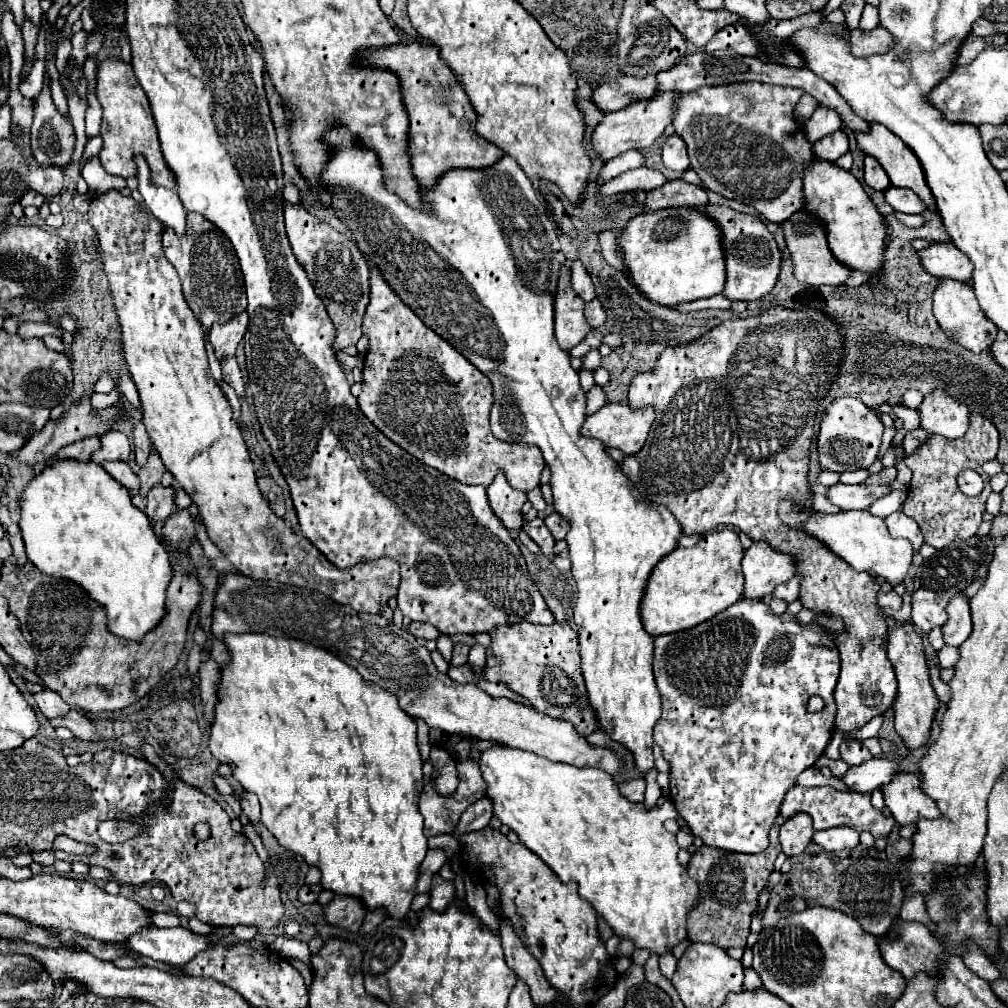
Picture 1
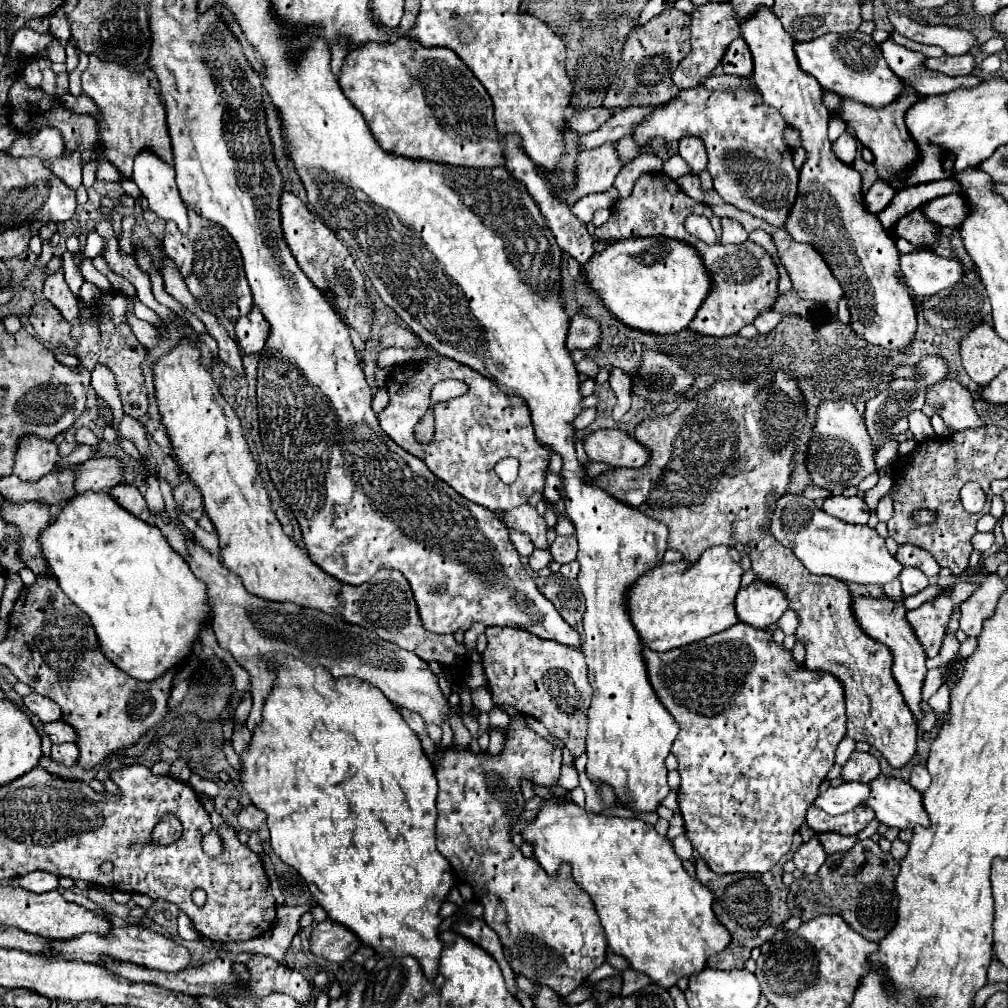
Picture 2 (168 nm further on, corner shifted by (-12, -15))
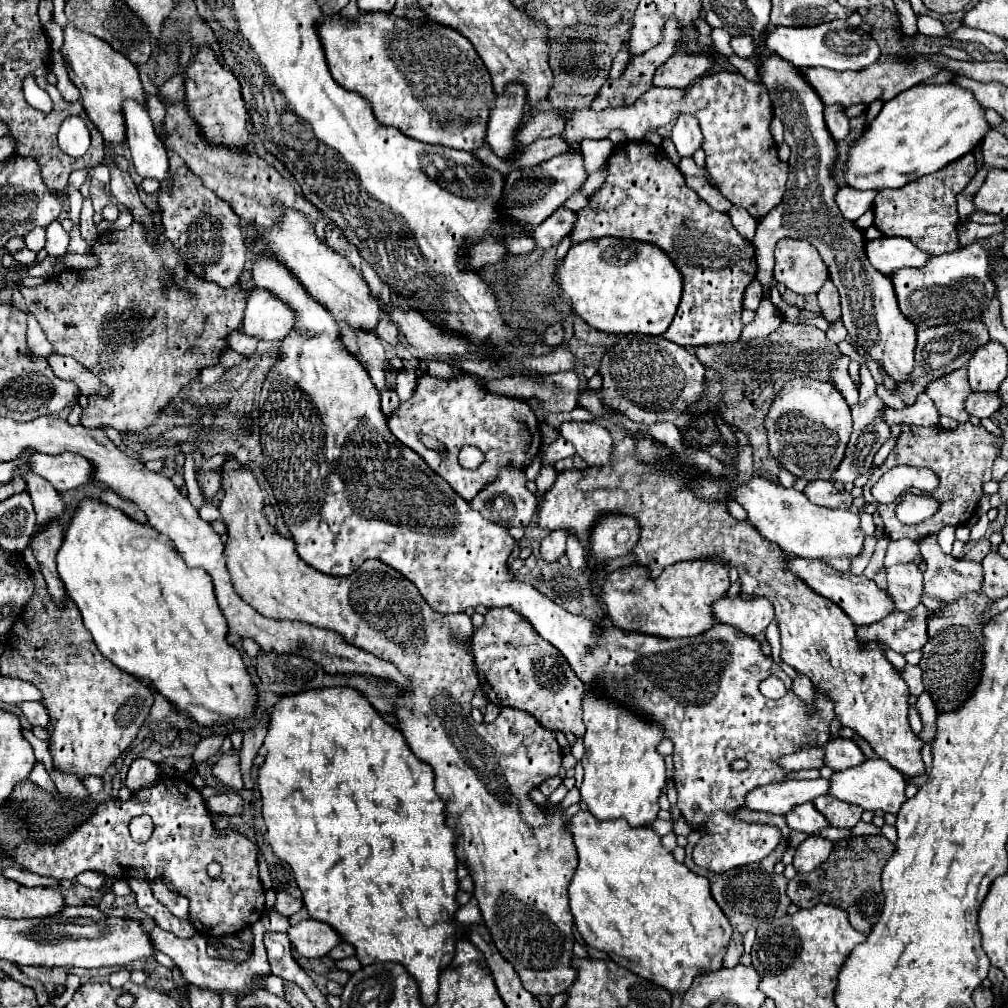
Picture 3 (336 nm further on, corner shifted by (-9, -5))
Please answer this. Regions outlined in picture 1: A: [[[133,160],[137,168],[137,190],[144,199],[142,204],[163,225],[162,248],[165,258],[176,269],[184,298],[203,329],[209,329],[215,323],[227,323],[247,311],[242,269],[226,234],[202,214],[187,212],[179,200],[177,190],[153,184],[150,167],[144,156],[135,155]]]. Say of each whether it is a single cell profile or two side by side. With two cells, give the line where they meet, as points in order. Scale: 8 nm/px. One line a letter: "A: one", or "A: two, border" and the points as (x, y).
A: two, border (187, 212), (185, 214), (184, 233), (181, 236), (177, 235), (169, 227), (163, 227)

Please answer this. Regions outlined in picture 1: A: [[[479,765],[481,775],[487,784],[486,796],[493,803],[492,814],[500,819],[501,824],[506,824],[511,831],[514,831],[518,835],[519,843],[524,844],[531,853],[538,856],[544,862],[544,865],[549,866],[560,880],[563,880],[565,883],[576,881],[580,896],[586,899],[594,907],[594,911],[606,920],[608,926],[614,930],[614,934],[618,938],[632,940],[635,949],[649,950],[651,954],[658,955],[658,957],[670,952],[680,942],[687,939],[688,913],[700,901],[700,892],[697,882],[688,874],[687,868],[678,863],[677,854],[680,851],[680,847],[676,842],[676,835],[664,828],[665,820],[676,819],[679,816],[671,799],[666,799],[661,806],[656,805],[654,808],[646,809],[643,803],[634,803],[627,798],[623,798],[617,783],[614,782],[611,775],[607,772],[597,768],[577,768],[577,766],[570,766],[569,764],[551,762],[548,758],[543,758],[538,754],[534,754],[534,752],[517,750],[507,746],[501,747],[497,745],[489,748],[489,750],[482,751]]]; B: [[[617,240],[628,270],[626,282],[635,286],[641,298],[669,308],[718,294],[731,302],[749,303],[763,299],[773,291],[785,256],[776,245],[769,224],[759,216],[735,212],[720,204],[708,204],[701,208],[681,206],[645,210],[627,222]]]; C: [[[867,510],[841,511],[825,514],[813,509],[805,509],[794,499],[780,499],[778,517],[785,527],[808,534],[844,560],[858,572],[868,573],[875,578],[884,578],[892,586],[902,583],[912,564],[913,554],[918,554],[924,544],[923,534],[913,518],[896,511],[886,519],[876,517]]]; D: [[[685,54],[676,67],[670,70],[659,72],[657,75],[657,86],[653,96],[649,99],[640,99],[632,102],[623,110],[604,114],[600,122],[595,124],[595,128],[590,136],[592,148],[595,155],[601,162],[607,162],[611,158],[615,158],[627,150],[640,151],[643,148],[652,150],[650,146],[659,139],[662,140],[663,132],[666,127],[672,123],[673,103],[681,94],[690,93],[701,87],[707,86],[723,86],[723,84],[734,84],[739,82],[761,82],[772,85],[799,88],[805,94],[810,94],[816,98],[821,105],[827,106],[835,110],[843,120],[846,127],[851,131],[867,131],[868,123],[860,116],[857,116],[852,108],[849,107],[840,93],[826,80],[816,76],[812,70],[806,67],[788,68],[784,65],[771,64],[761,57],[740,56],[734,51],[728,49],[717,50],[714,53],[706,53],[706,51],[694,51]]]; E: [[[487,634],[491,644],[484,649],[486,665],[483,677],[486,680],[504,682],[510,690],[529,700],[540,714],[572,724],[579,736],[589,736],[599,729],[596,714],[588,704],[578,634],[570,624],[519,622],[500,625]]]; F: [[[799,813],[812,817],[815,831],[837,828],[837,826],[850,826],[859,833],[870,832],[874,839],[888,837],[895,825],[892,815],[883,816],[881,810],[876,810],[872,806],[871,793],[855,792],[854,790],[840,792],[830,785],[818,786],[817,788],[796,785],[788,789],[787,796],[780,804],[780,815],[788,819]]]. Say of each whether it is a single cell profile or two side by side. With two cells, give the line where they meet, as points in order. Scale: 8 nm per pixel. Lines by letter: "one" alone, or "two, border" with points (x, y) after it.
A: one
B: two, border (700, 208), (722, 233), (725, 280), (721, 293)
C: two, border (884, 520), (887, 531), (894, 537), (906, 539), (911, 544), (914, 553)
D: two, border (680, 94), (674, 91), (666, 91), (650, 98)
E: one
F: one

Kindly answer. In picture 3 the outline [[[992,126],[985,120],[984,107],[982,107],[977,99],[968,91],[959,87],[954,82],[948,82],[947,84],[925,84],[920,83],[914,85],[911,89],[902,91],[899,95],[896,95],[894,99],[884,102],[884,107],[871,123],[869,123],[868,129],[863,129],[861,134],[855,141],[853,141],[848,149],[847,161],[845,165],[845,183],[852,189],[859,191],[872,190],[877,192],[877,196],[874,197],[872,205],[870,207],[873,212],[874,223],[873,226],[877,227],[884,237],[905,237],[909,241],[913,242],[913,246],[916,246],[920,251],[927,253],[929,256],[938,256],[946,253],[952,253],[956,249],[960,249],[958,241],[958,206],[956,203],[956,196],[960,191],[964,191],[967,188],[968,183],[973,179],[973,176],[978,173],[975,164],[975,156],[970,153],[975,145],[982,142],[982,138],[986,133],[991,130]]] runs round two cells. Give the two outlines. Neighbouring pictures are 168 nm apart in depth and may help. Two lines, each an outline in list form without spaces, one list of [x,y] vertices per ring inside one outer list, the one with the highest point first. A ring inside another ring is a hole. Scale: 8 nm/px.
[[[954,82],[944,85],[914,85],[896,95],[894,99],[884,102],[879,115],[869,123],[869,128],[863,129],[859,137],[849,145],[844,170],[845,183],[859,191],[881,192],[884,189],[900,189],[910,181],[928,173],[935,173],[950,161],[956,161],[957,158],[964,157],[965,153],[970,153],[975,145],[982,142],[982,138],[991,128],[985,120],[984,107],[967,89]]]
[[[965,153],[964,157],[959,157],[956,161],[950,161],[950,163],[935,173],[928,173],[915,181],[910,181],[908,185],[900,189],[884,189],[881,192],[877,192],[877,196],[874,197],[870,207],[875,216],[873,226],[877,227],[884,237],[905,237],[905,239],[909,239],[909,241],[913,242],[913,246],[916,246],[929,256],[952,253],[952,251],[960,249],[956,196],[960,191],[964,191],[967,188],[968,183],[977,173],[975,156],[972,153]]]

